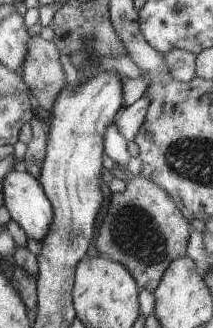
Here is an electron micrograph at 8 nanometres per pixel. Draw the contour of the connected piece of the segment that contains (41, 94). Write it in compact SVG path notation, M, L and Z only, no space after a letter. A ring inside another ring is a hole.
M40 36L28 41L22 79L26 83L35 107L45 117L52 111L56 97L67 84L56 44Z

